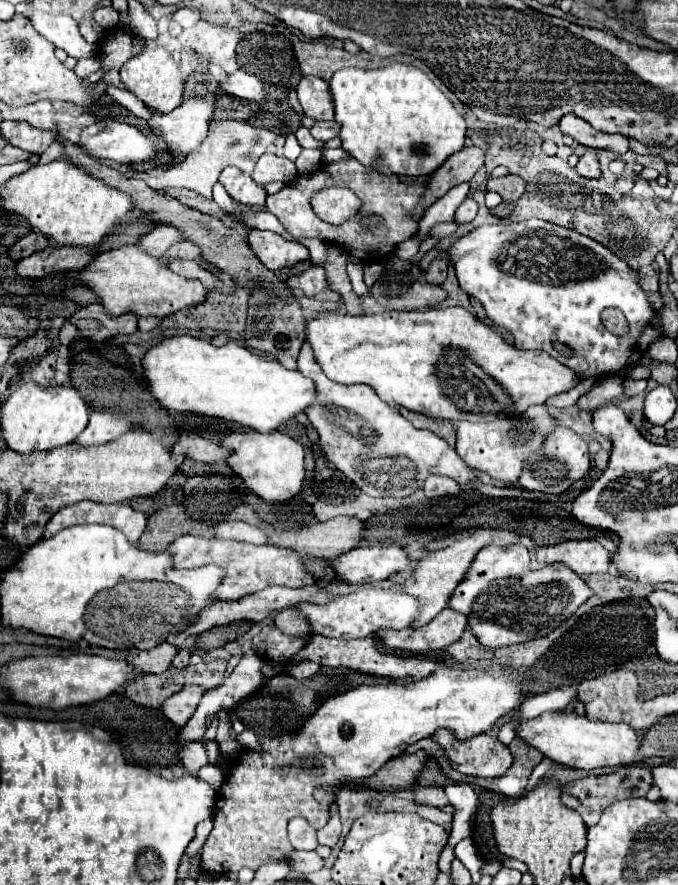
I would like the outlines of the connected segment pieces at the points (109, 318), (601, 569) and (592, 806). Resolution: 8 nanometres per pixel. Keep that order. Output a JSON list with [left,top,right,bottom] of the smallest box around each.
[[70,303,138,341],[538,539,610,575],[562,765,652,827]]

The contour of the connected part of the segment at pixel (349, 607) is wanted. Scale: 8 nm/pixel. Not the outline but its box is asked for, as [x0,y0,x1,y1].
[298,587,420,639]

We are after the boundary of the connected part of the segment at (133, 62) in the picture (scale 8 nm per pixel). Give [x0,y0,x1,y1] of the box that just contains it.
[120,45,184,113]

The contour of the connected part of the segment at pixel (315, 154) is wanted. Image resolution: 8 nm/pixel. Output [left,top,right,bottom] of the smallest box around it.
[296,149,322,173]

